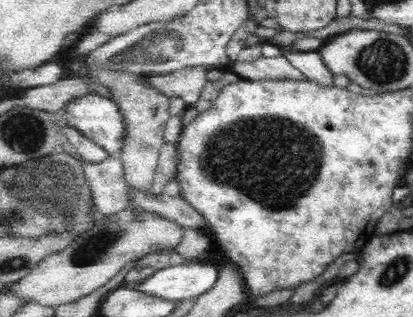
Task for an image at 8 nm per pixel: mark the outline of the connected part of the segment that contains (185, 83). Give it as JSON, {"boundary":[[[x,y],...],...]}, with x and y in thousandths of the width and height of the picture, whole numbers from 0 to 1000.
{"boundary":[[[472,202],[472,208],[443,208],[402,237],[368,240],[363,249],[378,271],[400,287],[404,306],[419,297],[431,300],[448,319],[450,344],[467,341],[467,331],[487,309],[484,290],[499,268],[501,227],[518,215],[499,202]]]}

